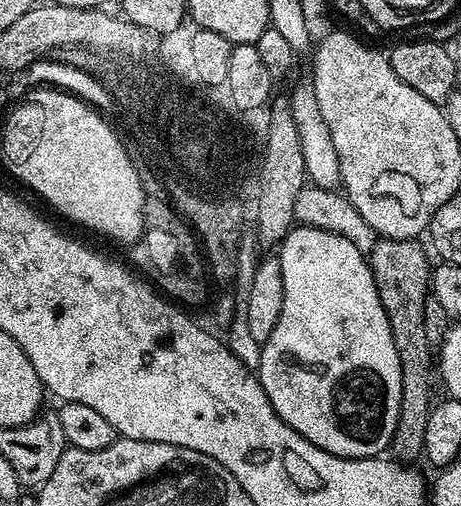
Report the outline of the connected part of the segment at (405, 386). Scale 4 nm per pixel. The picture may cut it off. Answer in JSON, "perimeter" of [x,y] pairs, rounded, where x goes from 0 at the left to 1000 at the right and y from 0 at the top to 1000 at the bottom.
{"perimeter":[[[820,470],[798,500],[807,549],[824,581],[824,605],[833,605],[833,621],[842,621],[850,684],[859,684],[859,708],[868,708],[868,818],[844,891],[872,913],[898,913],[905,901],[918,899],[920,850],[937,804],[933,787],[941,779],[941,759],[946,767],[937,686],[920,646],[920,601],[935,575],[937,516],[907,480],[905,472]]]}

